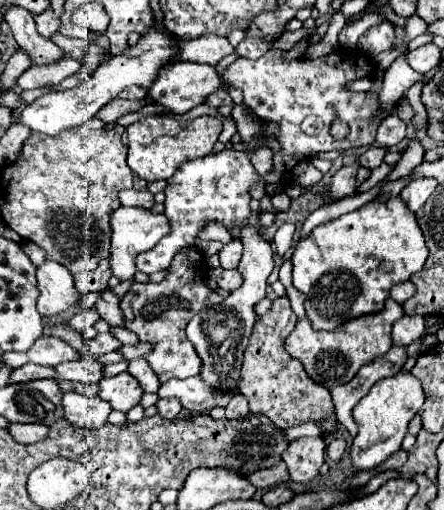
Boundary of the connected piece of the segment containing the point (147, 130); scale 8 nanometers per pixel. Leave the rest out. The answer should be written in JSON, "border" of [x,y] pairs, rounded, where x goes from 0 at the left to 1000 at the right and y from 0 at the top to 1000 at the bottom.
{"border":[[[333,227],[284,251],[288,267],[288,325],[329,357],[378,353],[419,314],[459,310],[482,294],[500,239],[486,227],[450,227],[428,239],[410,239],[378,227]]]}

